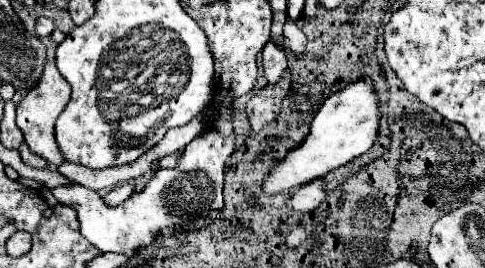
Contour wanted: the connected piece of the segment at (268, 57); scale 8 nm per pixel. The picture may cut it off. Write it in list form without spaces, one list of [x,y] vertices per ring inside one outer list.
[[[269,41],[263,51],[261,51],[261,57],[263,57],[263,71],[265,71],[265,77],[269,83],[275,83],[281,73],[285,71],[287,67],[287,57],[285,57],[285,51],[275,45],[273,41]]]

